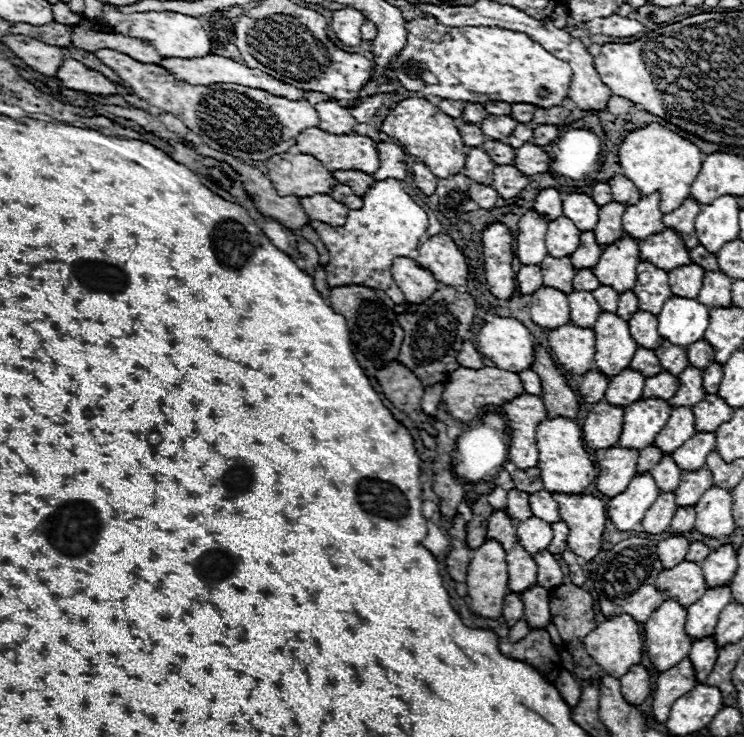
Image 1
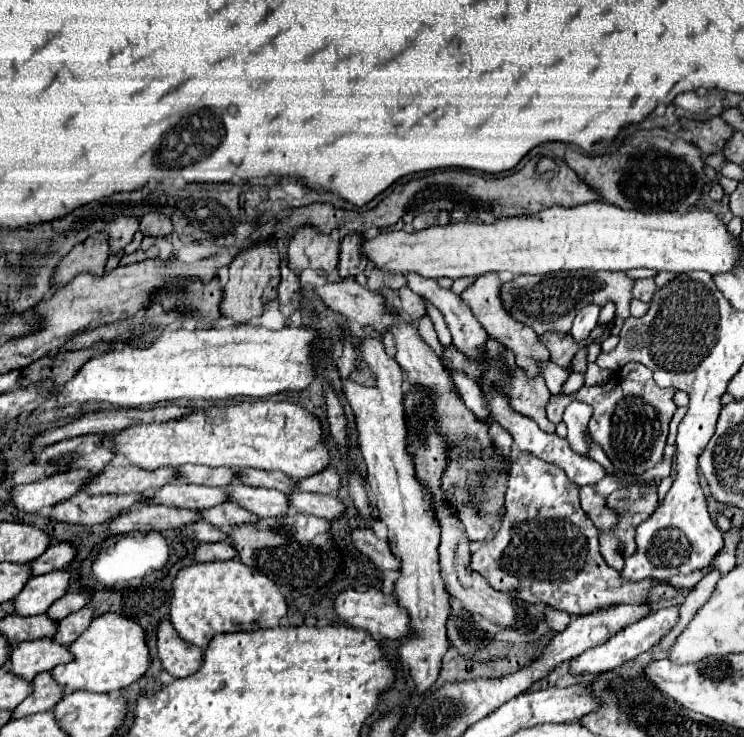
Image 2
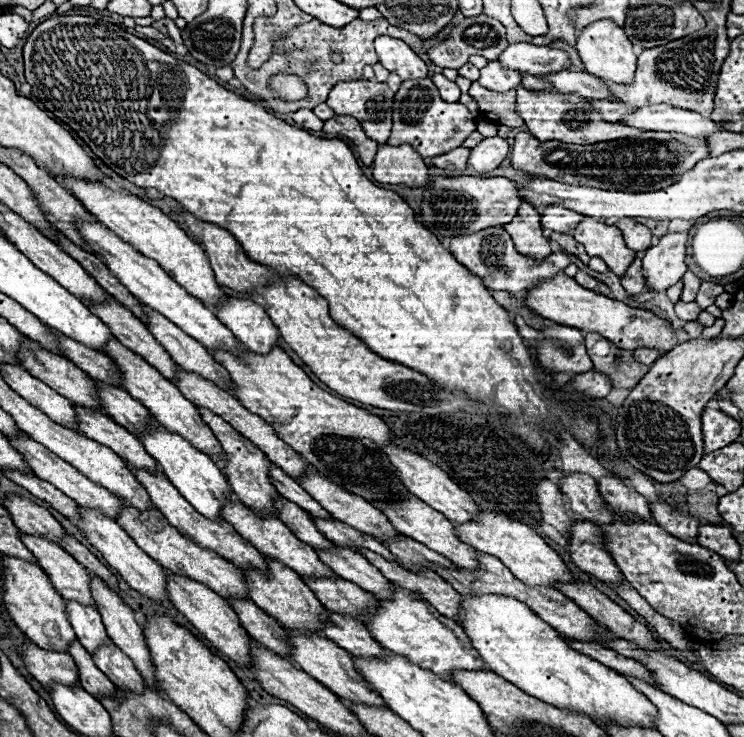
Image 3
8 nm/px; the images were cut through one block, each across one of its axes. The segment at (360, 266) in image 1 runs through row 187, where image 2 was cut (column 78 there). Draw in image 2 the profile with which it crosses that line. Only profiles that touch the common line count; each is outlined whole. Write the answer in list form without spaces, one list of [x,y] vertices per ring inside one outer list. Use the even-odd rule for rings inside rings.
[[[228,326],[228,328],[208,328],[208,330],[164,330],[160,338],[156,336],[148,348],[124,346],[120,350],[110,350],[106,354],[96,354],[90,358],[78,374],[60,390],[56,406],[66,406],[72,402],[110,402],[120,408],[150,408],[158,402],[172,400],[224,400],[236,396],[272,396],[288,390],[304,390],[312,382],[314,360],[312,344],[316,332],[308,328],[282,328],[266,330],[252,326]]]

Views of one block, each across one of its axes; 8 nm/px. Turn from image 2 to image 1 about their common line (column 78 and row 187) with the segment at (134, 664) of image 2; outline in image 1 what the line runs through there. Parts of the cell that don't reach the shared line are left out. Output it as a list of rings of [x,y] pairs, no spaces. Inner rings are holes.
[[[650,124],[630,132],[624,138],[618,156],[622,174],[634,182],[634,186],[640,190],[642,196],[660,192],[660,210],[664,214],[674,212],[690,196],[690,186],[700,172],[702,160],[706,158],[706,154],[702,154],[696,144],[684,140],[676,132],[660,124]]]

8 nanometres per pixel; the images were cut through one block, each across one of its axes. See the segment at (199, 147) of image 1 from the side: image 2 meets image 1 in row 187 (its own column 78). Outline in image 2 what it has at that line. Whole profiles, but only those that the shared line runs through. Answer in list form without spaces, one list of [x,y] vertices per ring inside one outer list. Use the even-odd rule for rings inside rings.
[[[104,232],[92,234],[84,242],[76,244],[68,252],[68,256],[64,256],[64,260],[60,262],[60,266],[56,270],[54,286],[70,282],[80,272],[102,274],[104,266],[106,266],[106,260],[108,260],[108,254],[110,254],[108,236]]]

